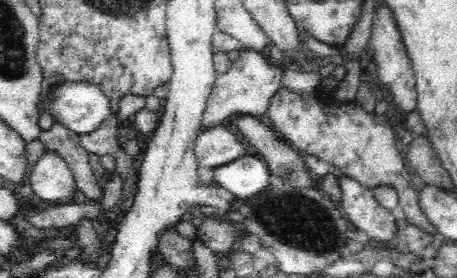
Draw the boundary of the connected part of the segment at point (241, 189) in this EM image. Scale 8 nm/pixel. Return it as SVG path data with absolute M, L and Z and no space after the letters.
M249 154L232 161L229 165L214 169L213 183L225 196L229 198L240 197L244 201L248 197L256 197L259 193L266 191L272 185L272 175L264 157Z

